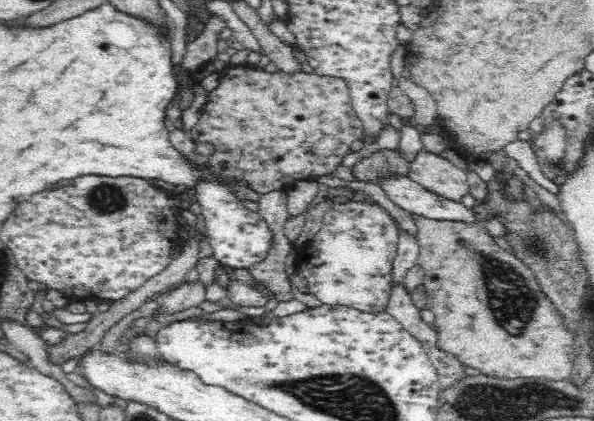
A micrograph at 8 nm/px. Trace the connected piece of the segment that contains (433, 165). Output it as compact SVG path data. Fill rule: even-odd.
M421 151L415 155L414 161L409 162L409 172L407 176L416 183L419 183L424 189L431 190L433 194L444 197L450 201L460 202L464 195L470 191L469 182L471 179L467 171L461 170L450 160L427 151Z

